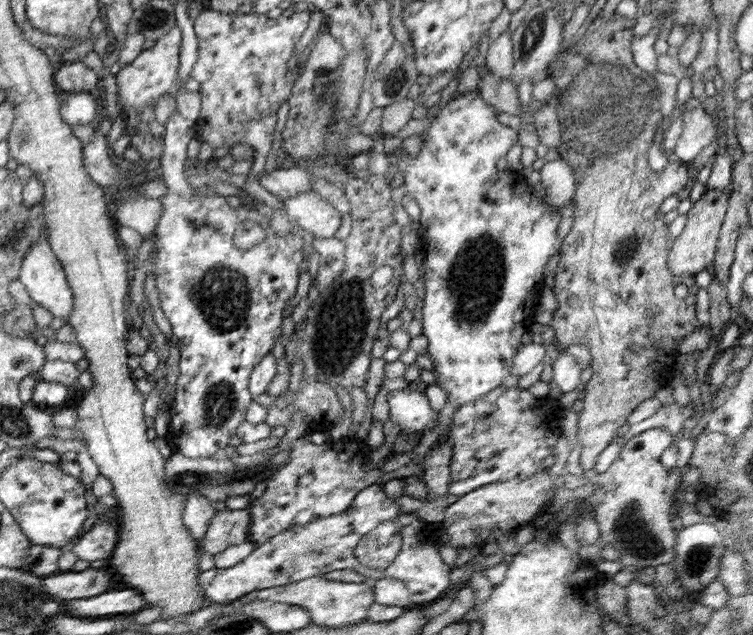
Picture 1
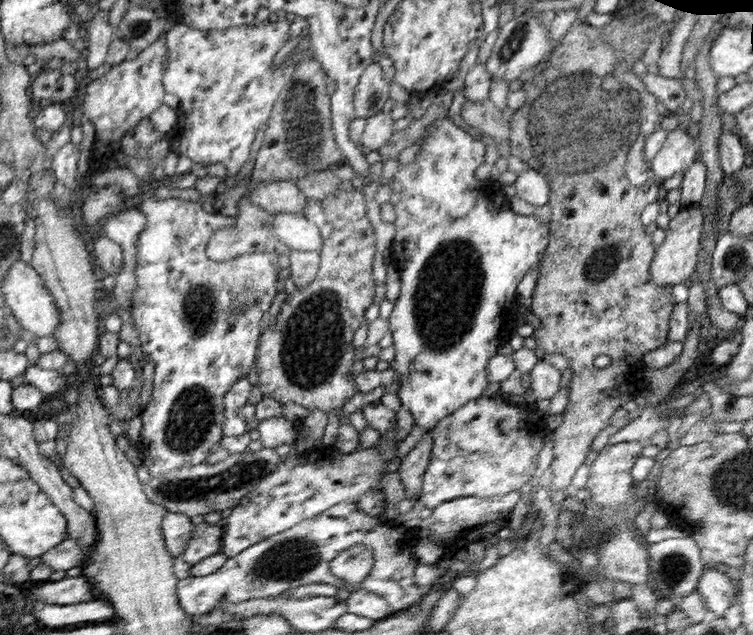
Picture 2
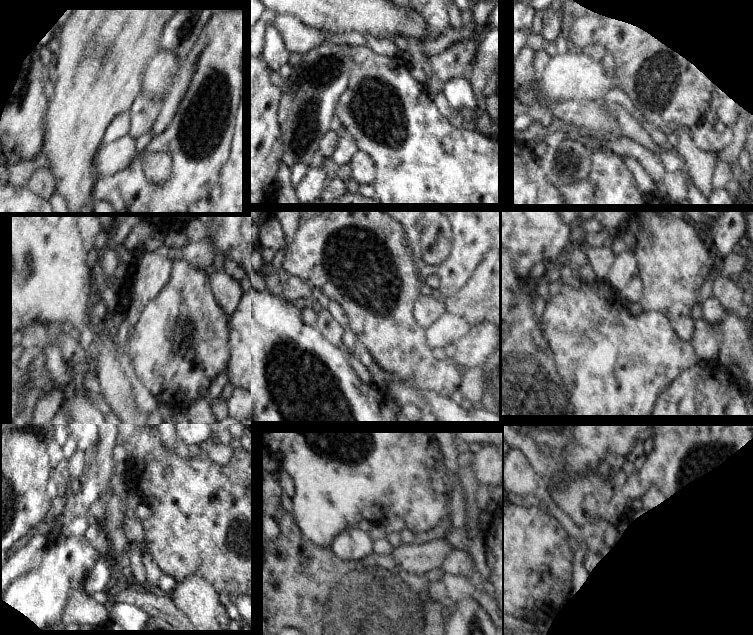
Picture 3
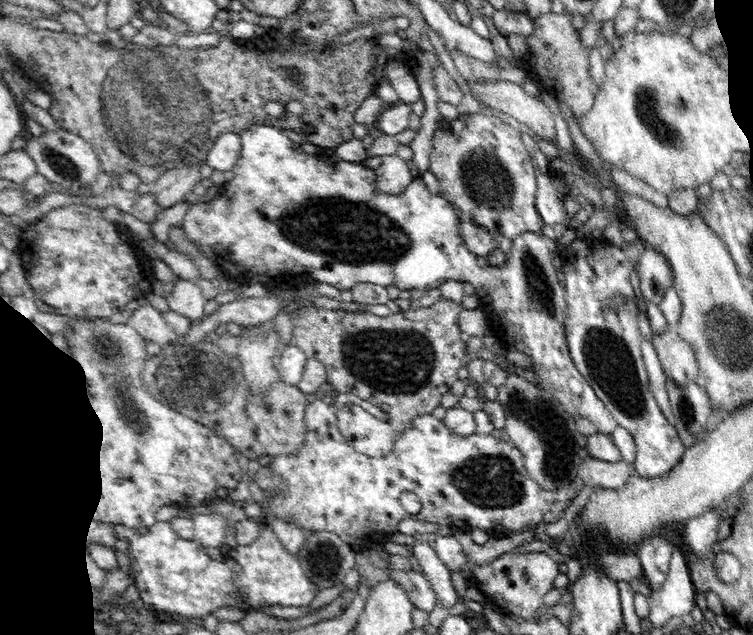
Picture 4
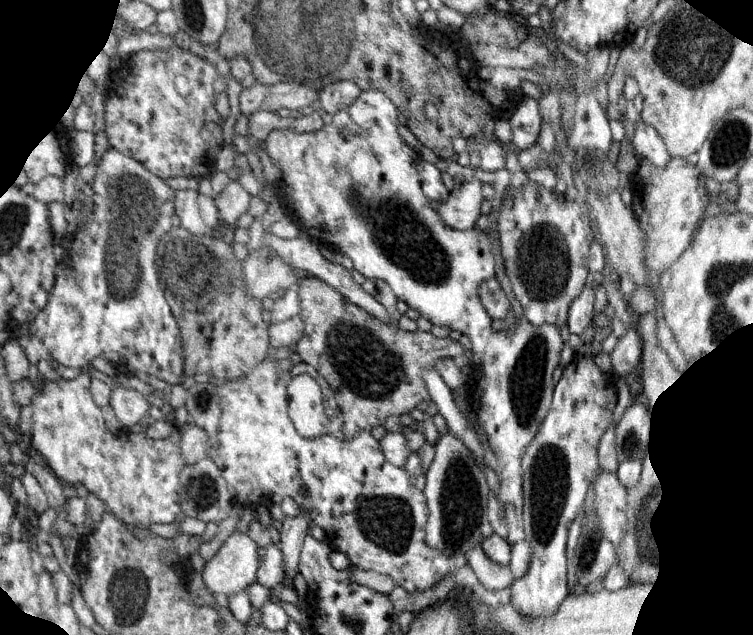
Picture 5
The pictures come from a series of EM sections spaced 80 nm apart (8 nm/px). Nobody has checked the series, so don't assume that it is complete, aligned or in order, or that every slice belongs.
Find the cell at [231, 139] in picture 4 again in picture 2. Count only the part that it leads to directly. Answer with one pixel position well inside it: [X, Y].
[534, 189]

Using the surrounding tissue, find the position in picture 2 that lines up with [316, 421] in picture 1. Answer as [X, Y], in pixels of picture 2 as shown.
[291, 432]

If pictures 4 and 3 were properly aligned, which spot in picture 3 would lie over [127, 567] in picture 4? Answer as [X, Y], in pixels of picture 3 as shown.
[702, 296]

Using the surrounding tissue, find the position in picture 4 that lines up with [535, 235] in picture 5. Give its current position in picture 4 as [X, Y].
[465, 162]

